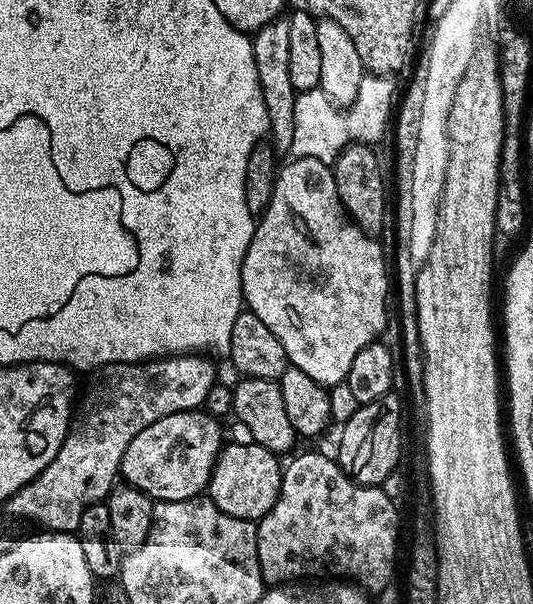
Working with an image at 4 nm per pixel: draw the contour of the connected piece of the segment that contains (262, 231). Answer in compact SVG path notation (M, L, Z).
M295 157L288 161L287 165L283 164L278 170L278 178L274 180L274 194L270 200L270 206L267 207L261 220L255 224L252 243L244 255L242 295L249 312L255 313L260 319L260 323L264 323L264 327L268 327L268 331L272 331L272 335L276 335L276 339L280 339L286 352L286 360L293 368L304 371L304 375L308 375L313 381L321 385L327 387L341 386L352 367L352 359L356 359L356 355L360 355L364 346L371 345L373 341L377 341L383 336L381 334L382 328L386 325L386 292L389 289L391 292L392 289L391 278L386 278L386 259L388 257L383 252L381 244L371 234L366 233L359 225L355 225L351 221L346 209L342 206L340 195L336 191L336 179L331 166L321 162L320 159L310 157Z

